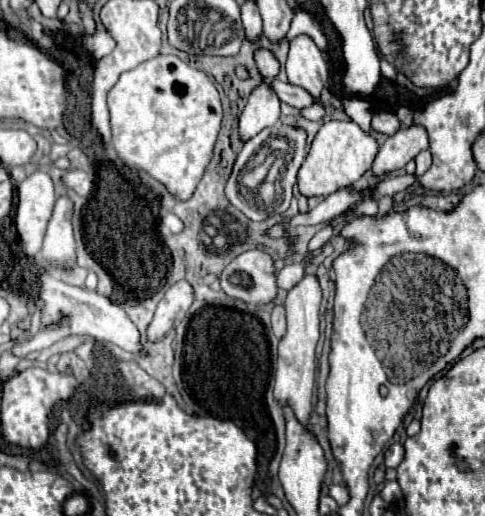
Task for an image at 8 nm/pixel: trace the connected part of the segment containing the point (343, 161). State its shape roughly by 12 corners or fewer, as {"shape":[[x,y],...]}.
{"shape":[[329,120],[299,170],[305,196],[359,180],[379,146],[353,120]]}

